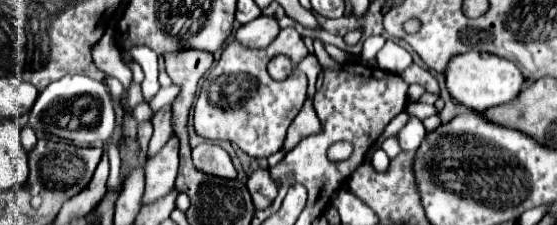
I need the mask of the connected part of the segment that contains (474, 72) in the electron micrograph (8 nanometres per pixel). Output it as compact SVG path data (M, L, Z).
M491 53L455 55L449 61L445 77L447 77L447 89L449 89L451 97L473 111L487 111L491 107L509 103L521 93L521 89L525 85L525 77L513 61L491 55Z

